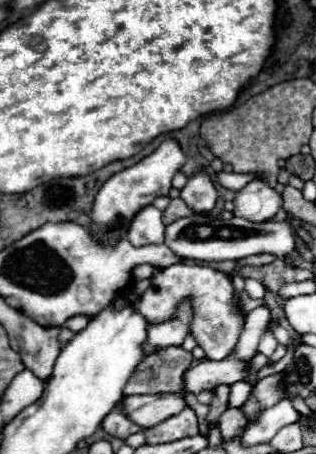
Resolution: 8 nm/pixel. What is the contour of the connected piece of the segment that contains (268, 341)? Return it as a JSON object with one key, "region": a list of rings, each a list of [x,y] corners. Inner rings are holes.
{"region":[[[267,331],[267,333],[263,333],[263,337],[261,337],[261,341],[259,341],[259,353],[263,353],[263,355],[271,357],[271,355],[273,355],[273,351],[275,351],[275,347],[277,347],[275,337],[273,337],[269,331]]]}

